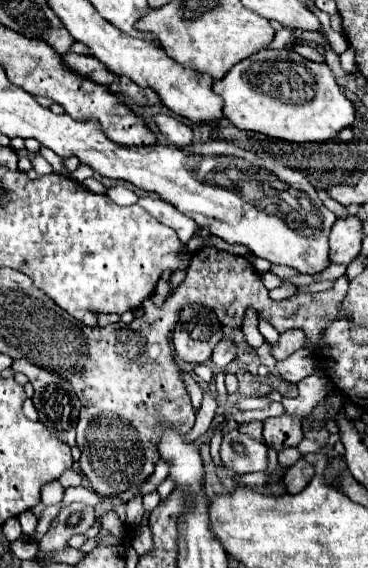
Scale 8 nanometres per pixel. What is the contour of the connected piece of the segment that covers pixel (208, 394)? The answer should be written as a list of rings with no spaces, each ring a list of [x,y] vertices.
[[[202,383],[202,391],[204,391],[204,399],[202,399],[200,411],[196,413],[196,425],[194,425],[192,431],[186,435],[188,441],[192,441],[192,443],[194,443],[196,439],[200,439],[202,435],[206,435],[206,431],[208,431],[214,415],[216,415],[216,409],[218,409],[218,401],[216,401],[214,393],[210,391],[210,387]]]

